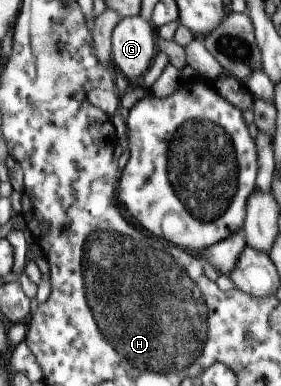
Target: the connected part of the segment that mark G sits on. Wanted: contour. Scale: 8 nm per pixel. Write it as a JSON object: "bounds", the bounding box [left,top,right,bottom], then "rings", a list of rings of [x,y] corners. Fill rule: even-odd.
{"bounds":[111,16,154,82],"rings":[[[142,16],[122,17],[111,33],[113,70],[134,82],[149,68],[154,57],[153,28]]]}

